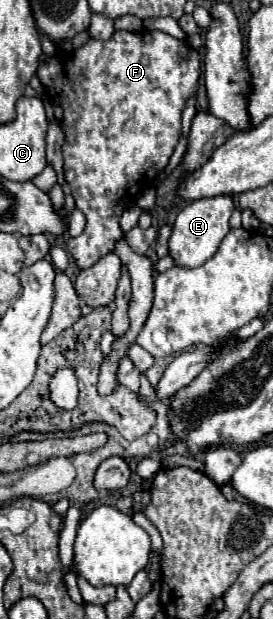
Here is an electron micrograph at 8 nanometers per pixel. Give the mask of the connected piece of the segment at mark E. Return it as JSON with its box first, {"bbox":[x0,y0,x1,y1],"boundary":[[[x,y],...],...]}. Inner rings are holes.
{"bbox":[168,195,234,267],"boundary":[[[218,195],[218,197],[210,197],[210,199],[190,201],[178,213],[178,217],[174,221],[170,243],[168,243],[170,255],[174,257],[176,265],[182,265],[182,267],[200,267],[200,263],[206,263],[218,251],[222,239],[230,231],[228,219],[230,219],[232,211],[234,211],[234,199],[232,199],[232,195]]]}

